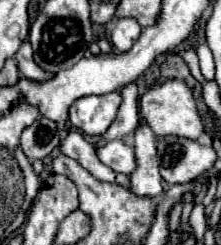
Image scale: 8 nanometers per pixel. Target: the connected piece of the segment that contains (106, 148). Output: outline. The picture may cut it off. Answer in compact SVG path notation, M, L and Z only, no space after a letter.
M109 141L105 145L95 145L95 153L101 163L105 163L117 173L129 175L135 169L133 147L125 141Z

